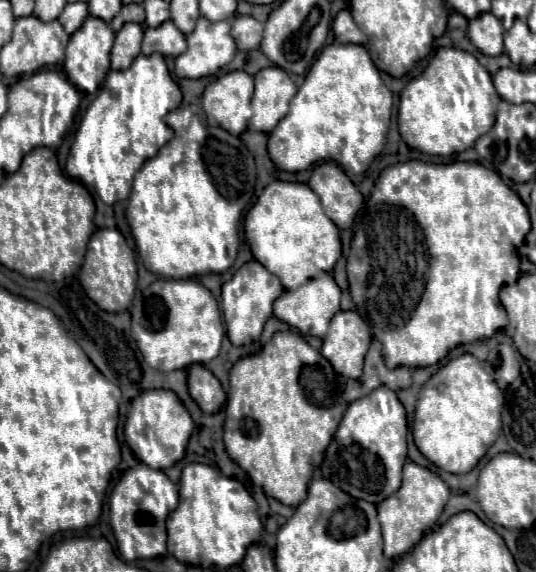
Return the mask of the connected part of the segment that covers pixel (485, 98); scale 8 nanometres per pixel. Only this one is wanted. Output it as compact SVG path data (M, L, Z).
M439 48L427 70L411 80L399 100L399 134L415 150L433 156L451 156L473 148L475 140L495 124L499 96L491 74L469 52Z

